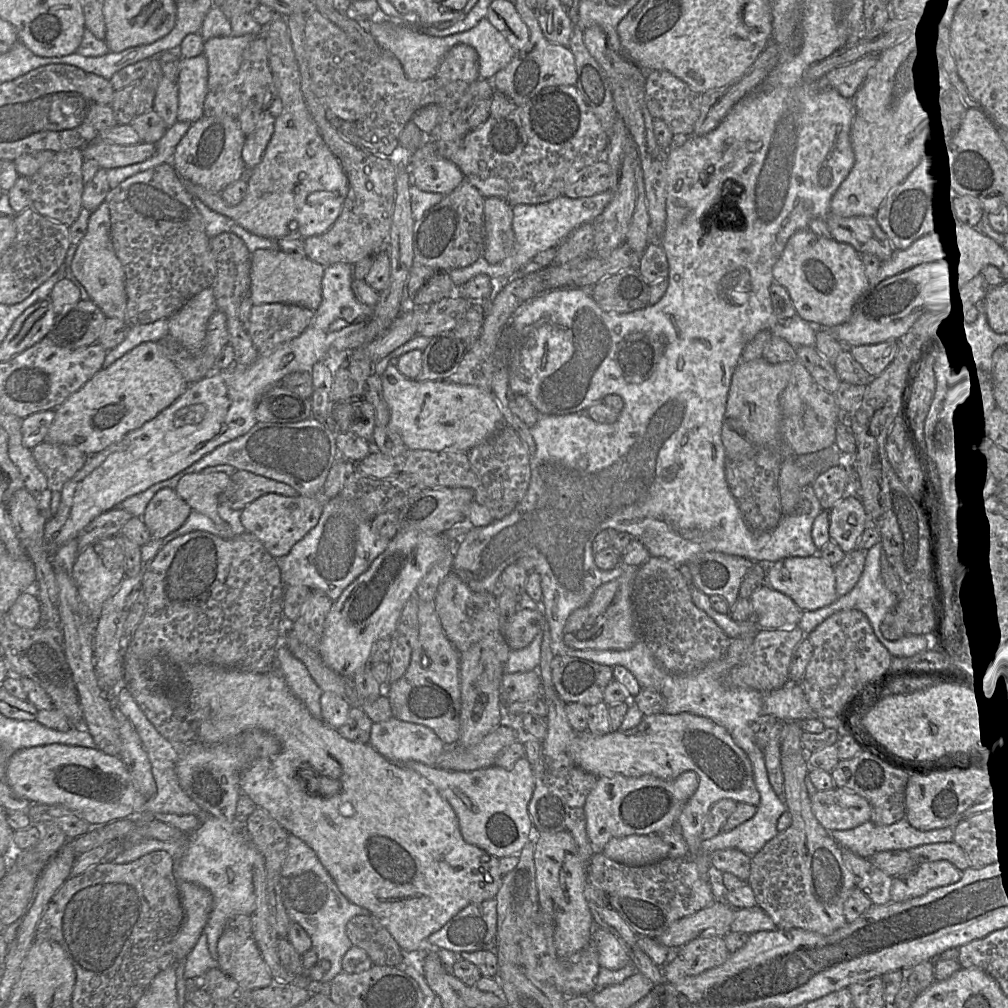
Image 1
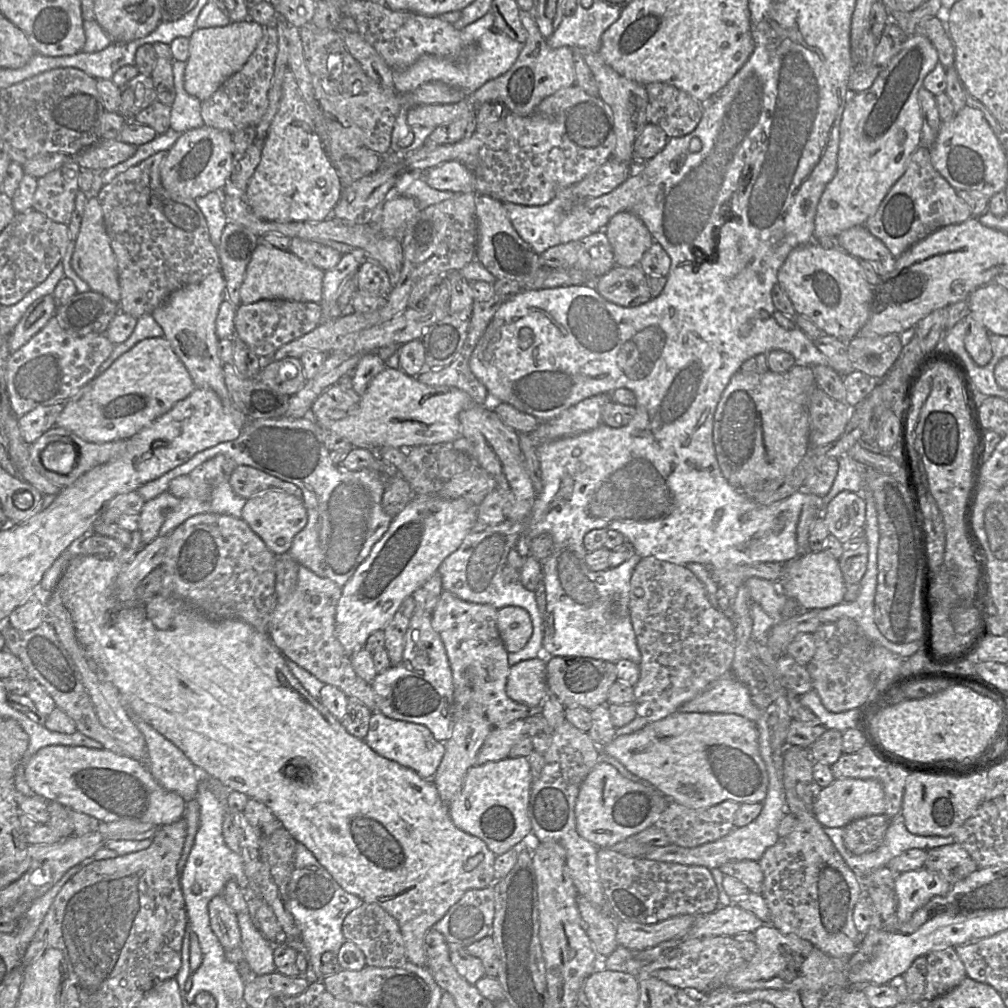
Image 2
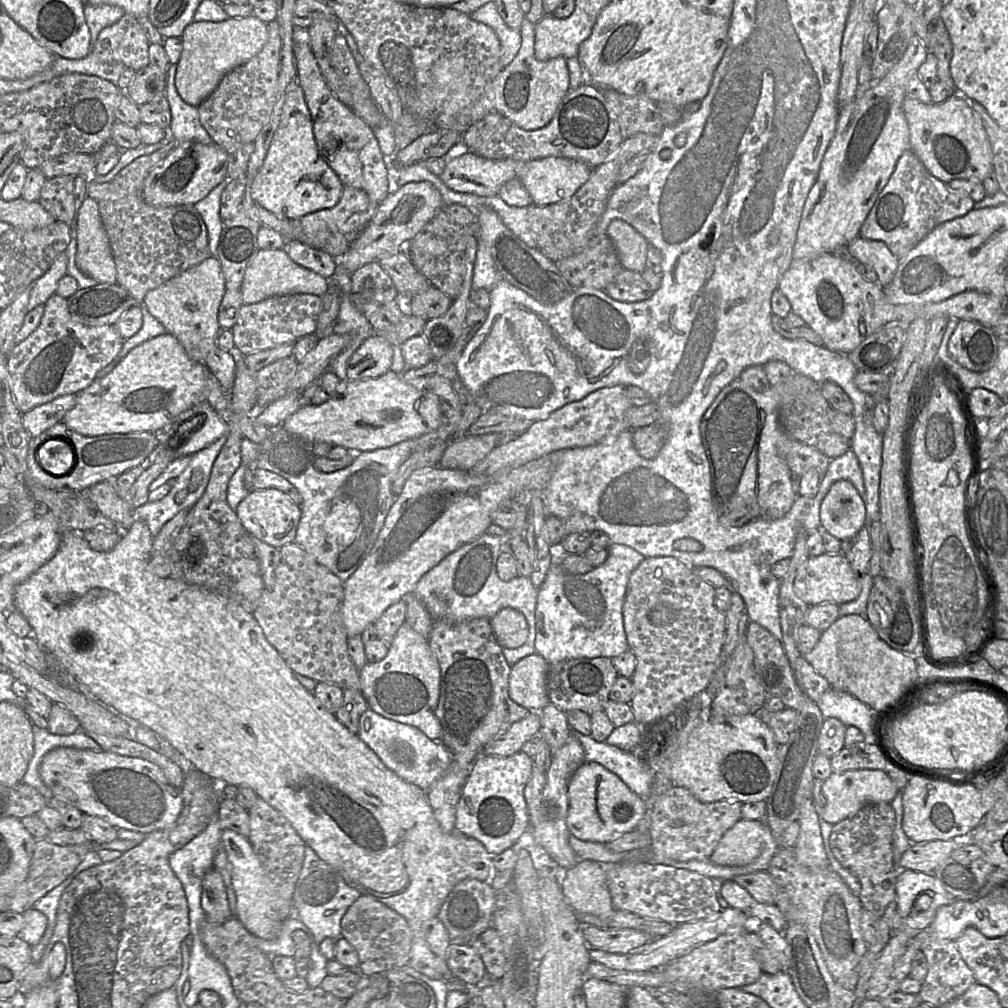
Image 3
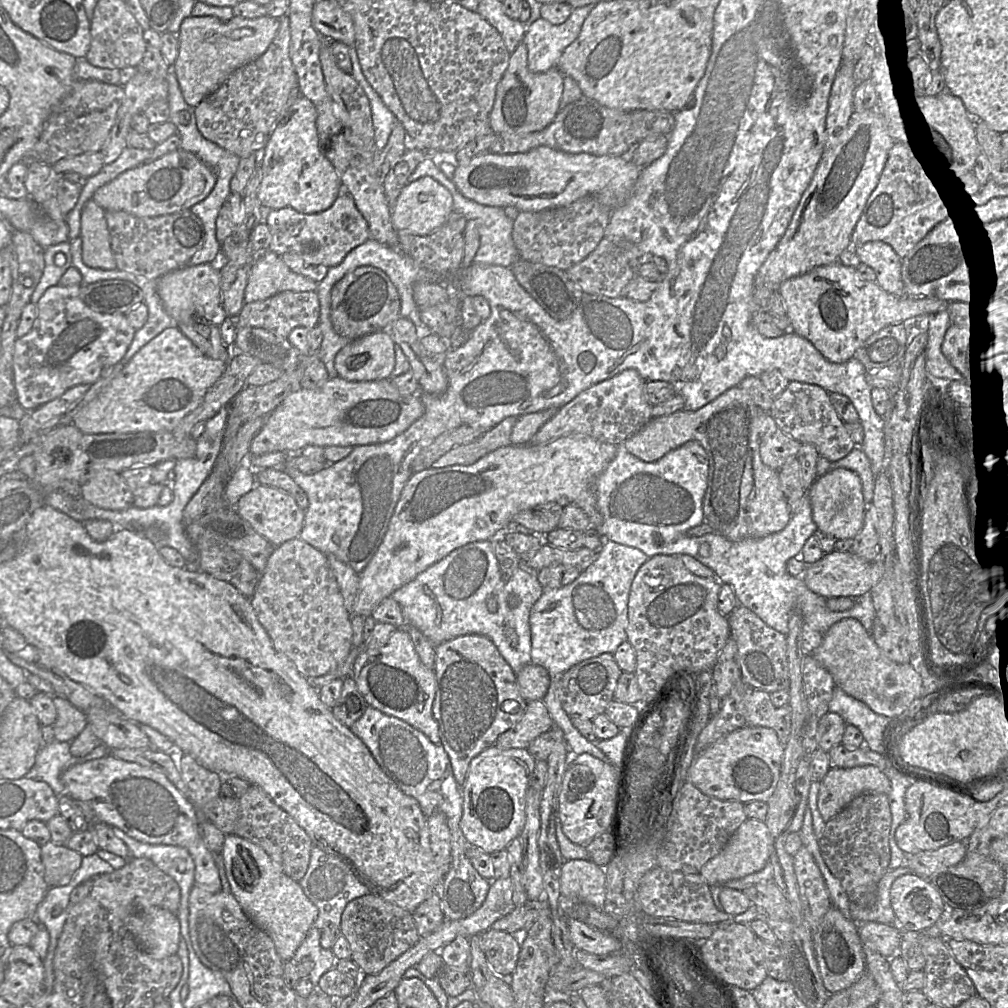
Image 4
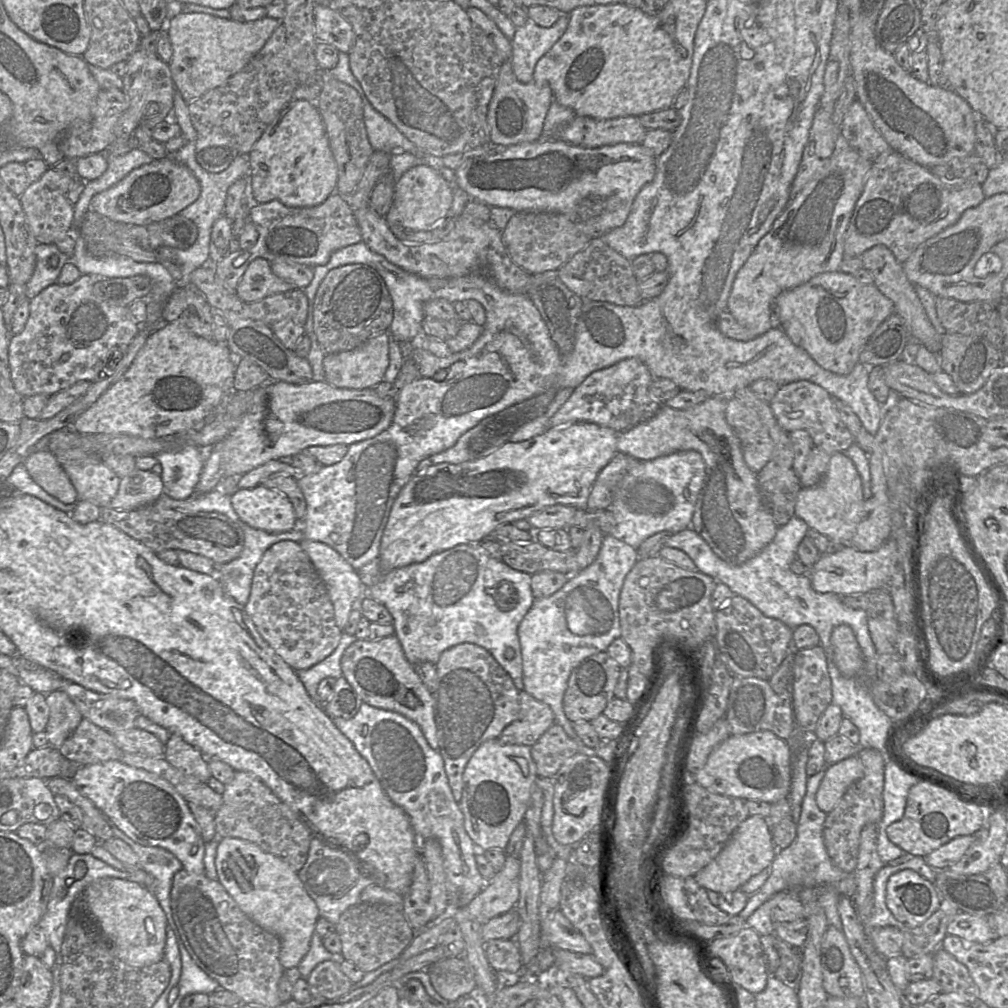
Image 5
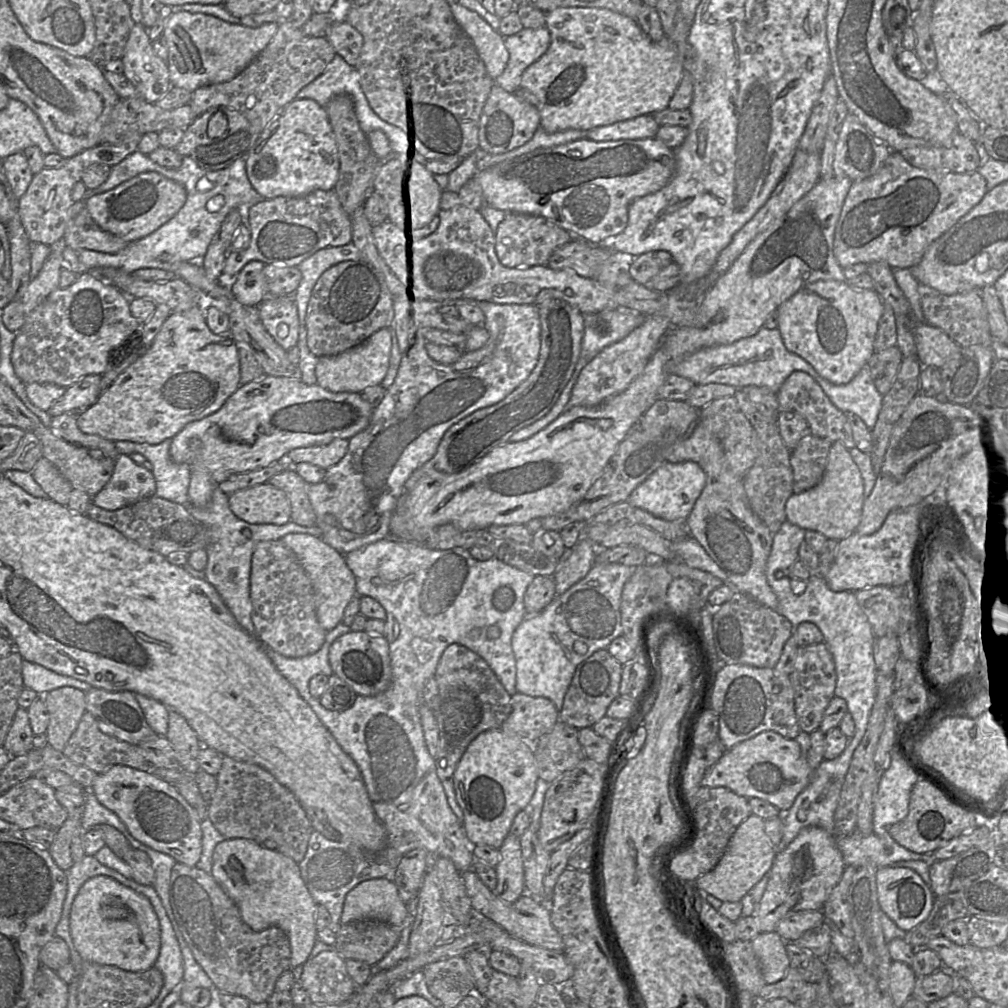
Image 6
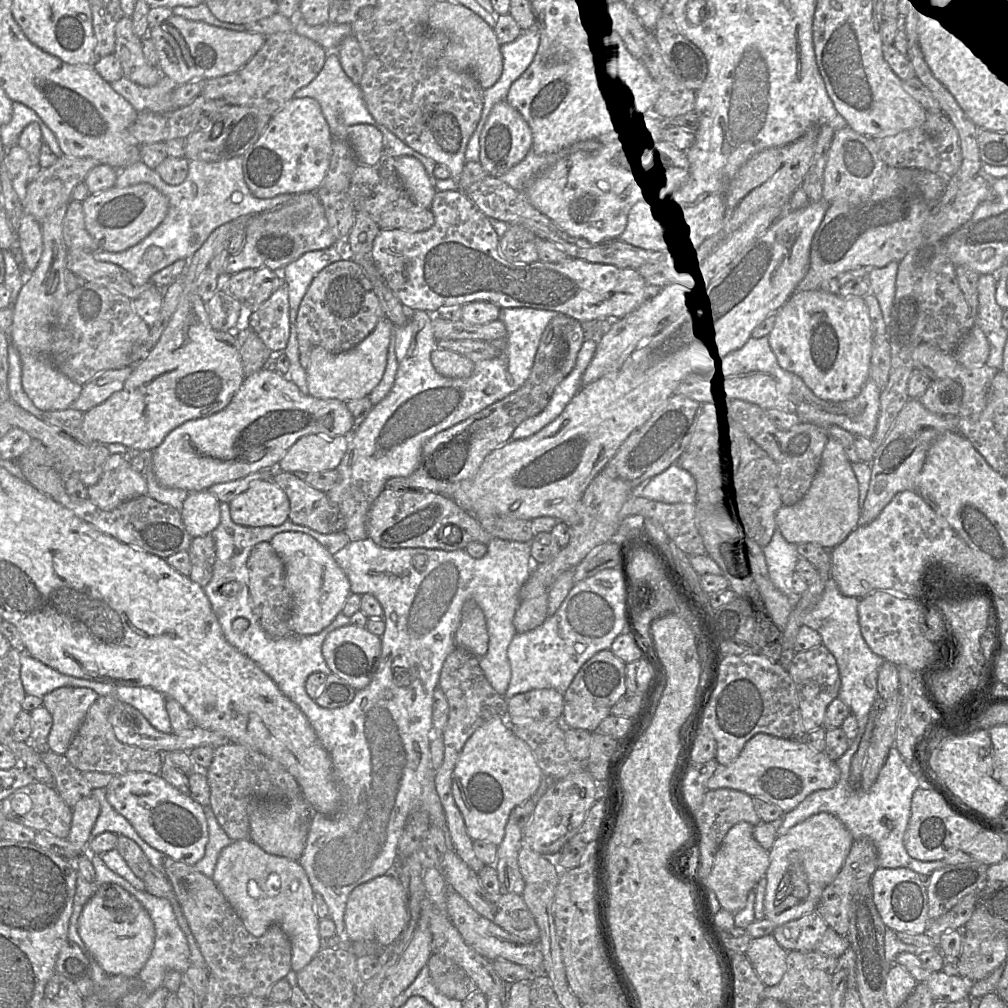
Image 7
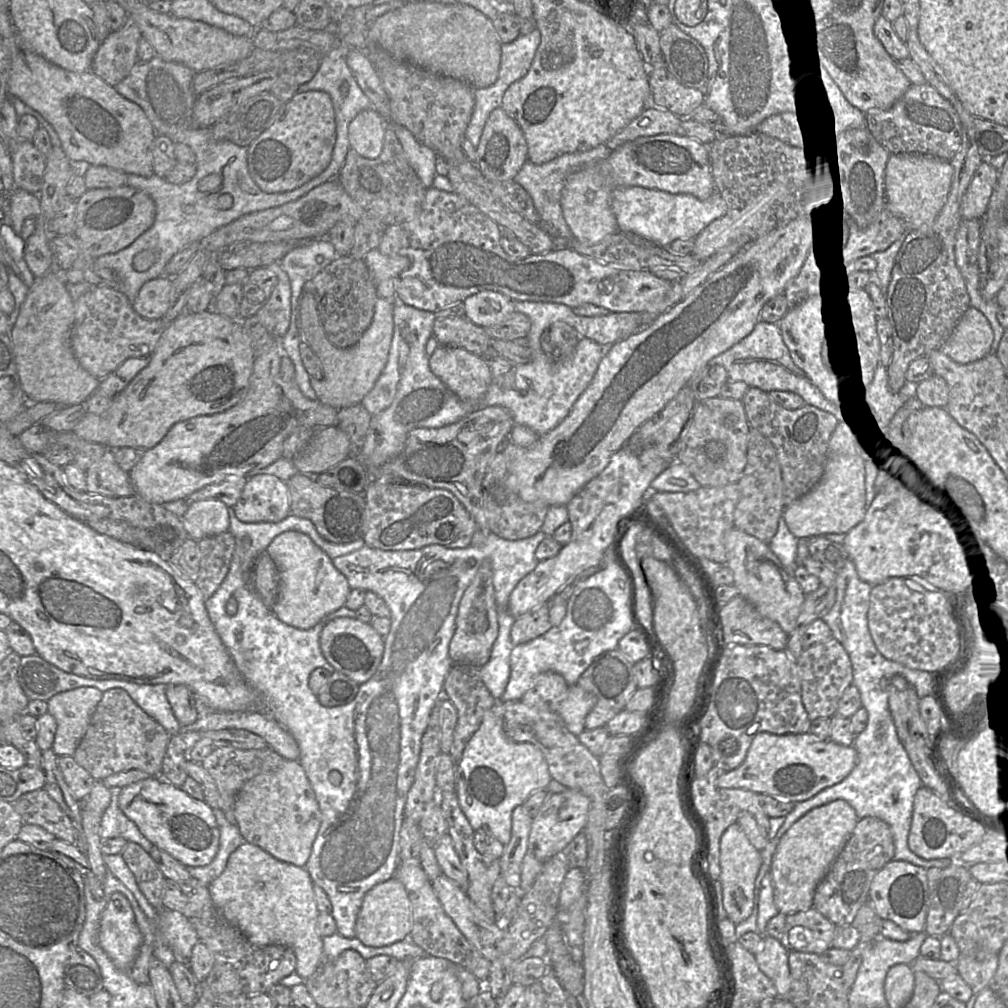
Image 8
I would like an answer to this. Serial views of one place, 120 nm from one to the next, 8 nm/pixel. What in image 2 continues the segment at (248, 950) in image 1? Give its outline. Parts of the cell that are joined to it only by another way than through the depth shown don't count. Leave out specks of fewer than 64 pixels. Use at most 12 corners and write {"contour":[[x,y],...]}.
{"contour":[[222,894],[211,899],[211,928],[225,951],[241,947],[237,914]]}

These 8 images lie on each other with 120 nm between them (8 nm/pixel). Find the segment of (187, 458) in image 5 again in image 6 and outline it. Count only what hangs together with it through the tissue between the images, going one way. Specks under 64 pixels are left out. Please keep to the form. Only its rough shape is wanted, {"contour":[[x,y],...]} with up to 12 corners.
{"contour":[[171,439],[114,441],[119,454],[152,464],[155,496],[189,503],[190,465],[174,462]]}

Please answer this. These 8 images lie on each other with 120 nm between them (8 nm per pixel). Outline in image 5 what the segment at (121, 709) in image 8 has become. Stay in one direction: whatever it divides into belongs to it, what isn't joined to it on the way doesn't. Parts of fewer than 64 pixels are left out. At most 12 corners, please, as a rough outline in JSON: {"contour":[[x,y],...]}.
{"contour":[[83,718],[59,748],[79,766],[121,760],[114,736]]}

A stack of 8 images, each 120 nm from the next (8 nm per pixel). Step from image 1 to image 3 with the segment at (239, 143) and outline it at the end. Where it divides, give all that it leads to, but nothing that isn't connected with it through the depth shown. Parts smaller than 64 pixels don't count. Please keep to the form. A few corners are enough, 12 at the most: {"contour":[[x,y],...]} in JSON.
{"contour":[[178,143],[146,177],[154,207],[194,205],[227,179],[216,143]]}

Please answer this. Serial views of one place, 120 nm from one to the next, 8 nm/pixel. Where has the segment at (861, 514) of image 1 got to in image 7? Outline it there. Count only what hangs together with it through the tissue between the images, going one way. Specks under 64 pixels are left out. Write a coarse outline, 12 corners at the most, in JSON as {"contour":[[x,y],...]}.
{"contour":[[829,437],[804,497],[776,524],[789,543],[841,544],[858,526],[859,482]]}

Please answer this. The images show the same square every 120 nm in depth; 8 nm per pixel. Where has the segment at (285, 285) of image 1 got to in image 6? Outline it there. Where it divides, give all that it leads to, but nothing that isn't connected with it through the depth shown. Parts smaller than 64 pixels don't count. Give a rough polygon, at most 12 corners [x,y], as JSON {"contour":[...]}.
{"contour":[[254,260],[228,282],[243,305],[267,296],[266,265]]}

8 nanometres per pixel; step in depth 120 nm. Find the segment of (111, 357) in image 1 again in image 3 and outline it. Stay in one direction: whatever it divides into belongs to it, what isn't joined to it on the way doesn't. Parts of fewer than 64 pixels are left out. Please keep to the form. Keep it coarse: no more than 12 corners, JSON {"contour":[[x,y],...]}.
{"contour":[[142,306],[140,330],[124,340],[118,355],[97,373],[107,375],[136,346],[167,333],[162,323]]}

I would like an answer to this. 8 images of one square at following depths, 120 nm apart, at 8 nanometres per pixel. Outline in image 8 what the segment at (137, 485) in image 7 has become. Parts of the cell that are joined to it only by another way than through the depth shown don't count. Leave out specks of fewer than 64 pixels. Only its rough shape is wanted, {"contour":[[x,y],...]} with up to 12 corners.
{"contour":[[109,449],[86,471],[86,492],[135,494]]}

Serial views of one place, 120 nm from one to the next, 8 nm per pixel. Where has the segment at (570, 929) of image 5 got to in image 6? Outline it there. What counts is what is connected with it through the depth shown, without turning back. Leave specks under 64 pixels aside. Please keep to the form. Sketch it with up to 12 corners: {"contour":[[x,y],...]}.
{"contour":[[473,869],[461,874],[476,916],[520,941],[557,951],[551,897],[509,902]]}

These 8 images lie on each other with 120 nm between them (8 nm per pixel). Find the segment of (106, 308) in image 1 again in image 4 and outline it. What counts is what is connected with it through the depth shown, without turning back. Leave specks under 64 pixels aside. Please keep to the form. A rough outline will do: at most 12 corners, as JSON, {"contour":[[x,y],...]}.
{"contour":[[93,199],[82,208],[82,259],[113,270],[105,212]]}

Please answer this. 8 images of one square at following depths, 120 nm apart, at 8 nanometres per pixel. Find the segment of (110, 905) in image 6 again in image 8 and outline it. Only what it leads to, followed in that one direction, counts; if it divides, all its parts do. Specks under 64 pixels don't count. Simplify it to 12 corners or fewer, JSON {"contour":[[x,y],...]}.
{"contour":[[115,891],[101,915],[101,948],[128,972],[143,936],[131,903]]}

